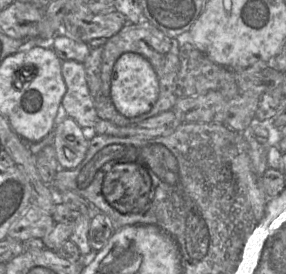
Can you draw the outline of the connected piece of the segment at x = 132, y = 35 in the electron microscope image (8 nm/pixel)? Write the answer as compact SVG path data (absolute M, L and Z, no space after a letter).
M148 21L140 24L127 23L117 34L108 38L103 45L101 62L101 91L104 96L110 96L112 71L117 59L124 53L136 53L147 59L153 67L159 82L159 95L151 110L142 115L126 118L114 107L110 122L118 126L136 124L148 118L157 116L173 109L178 97L176 95L176 80L180 70L179 45L176 38L171 38Z

